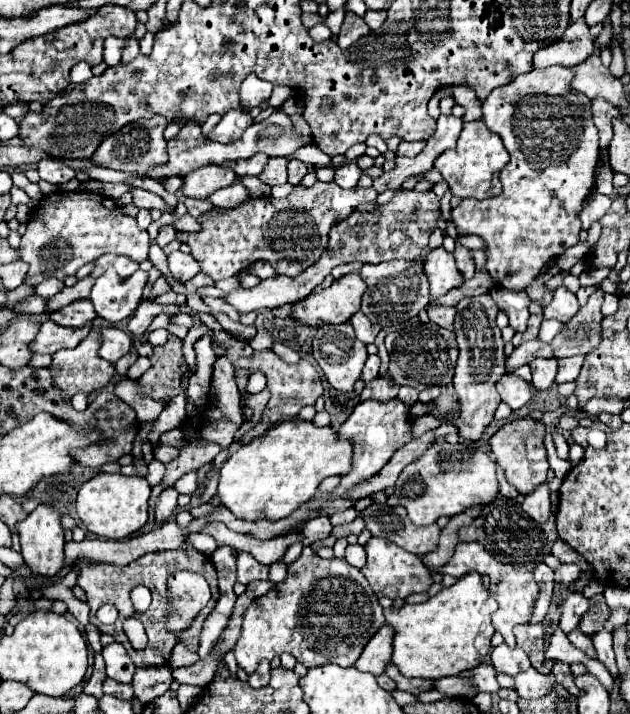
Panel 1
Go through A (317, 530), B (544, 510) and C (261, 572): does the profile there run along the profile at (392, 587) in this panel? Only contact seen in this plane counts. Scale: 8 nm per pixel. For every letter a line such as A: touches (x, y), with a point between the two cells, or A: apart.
A: apart
B: apart
C: apart

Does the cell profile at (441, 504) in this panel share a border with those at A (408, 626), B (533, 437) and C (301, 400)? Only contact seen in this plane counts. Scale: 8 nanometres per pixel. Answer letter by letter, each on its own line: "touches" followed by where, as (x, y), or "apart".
A: apart
B: touches (491, 457)
C: apart

